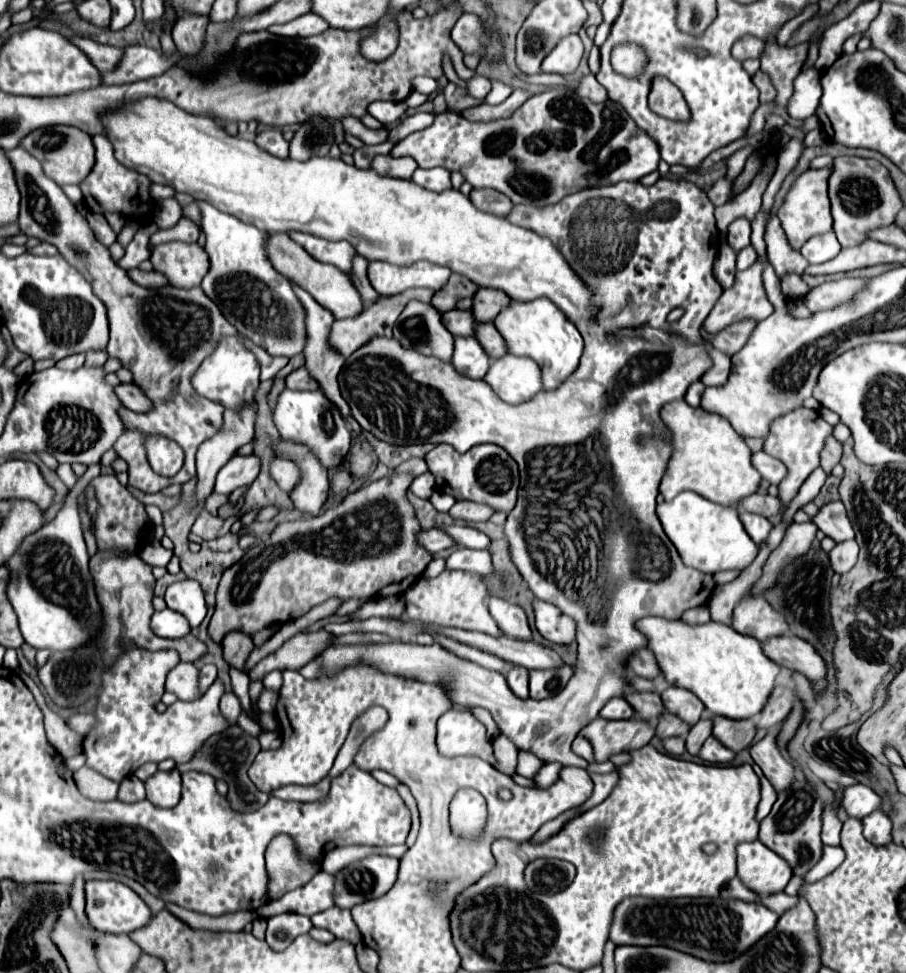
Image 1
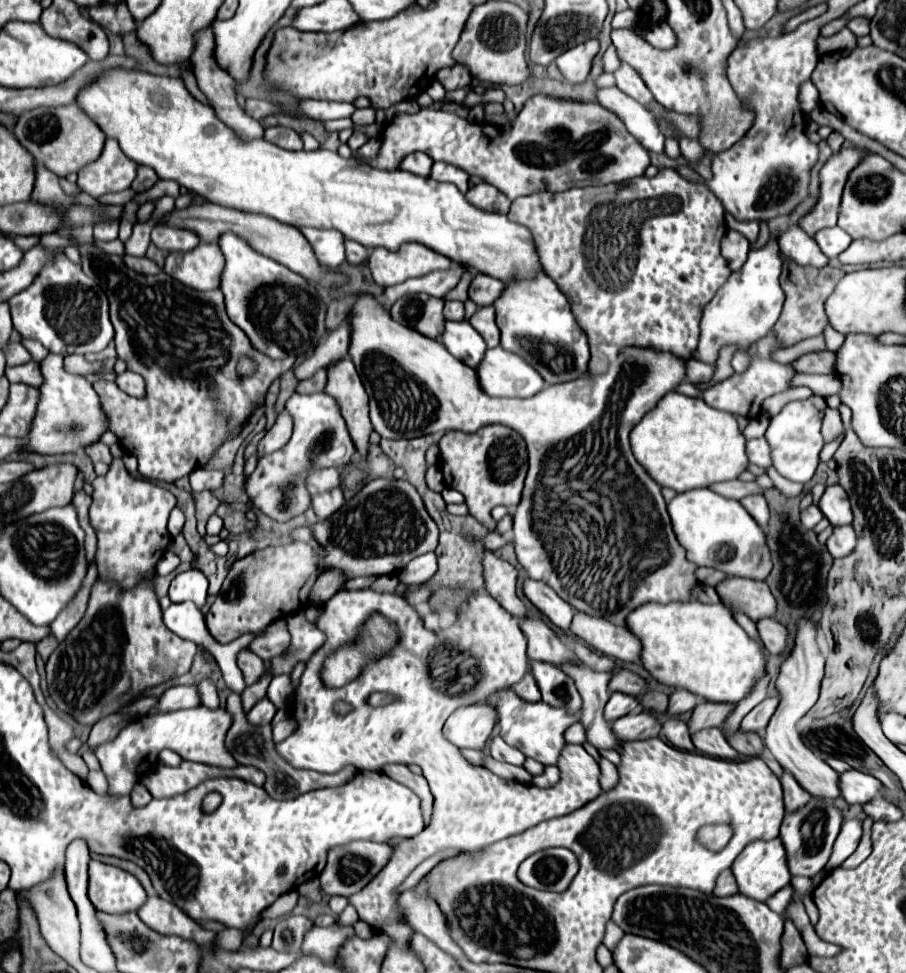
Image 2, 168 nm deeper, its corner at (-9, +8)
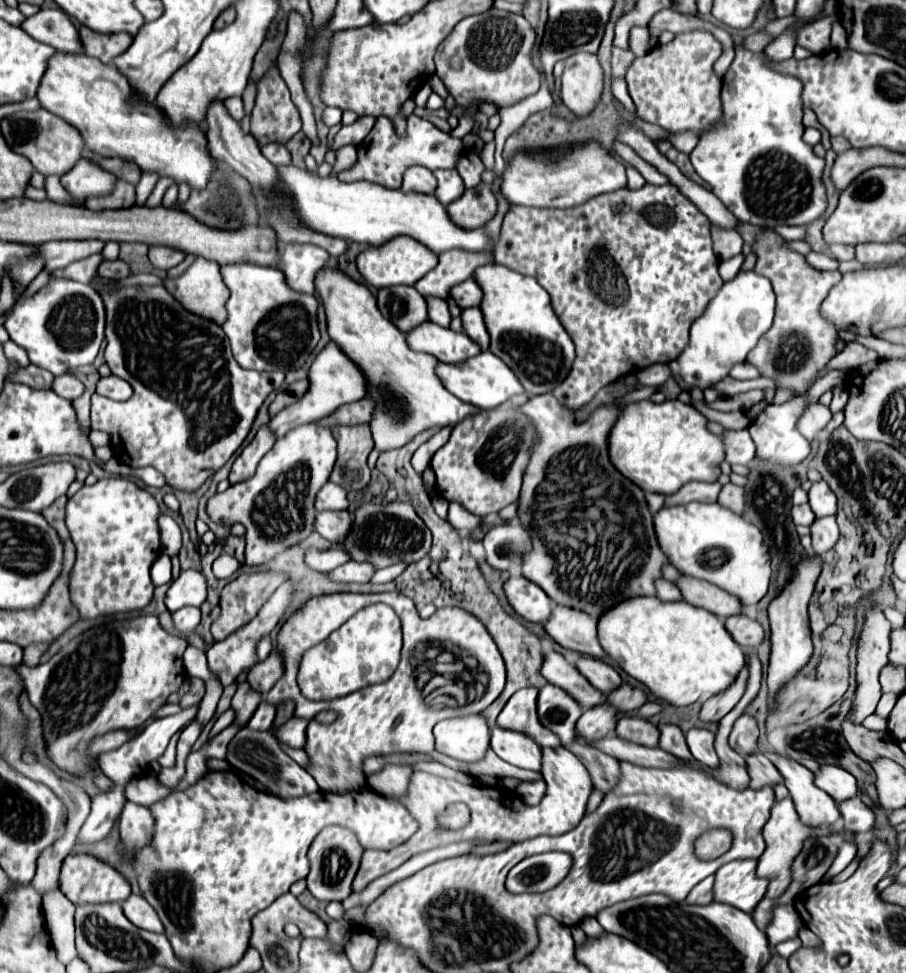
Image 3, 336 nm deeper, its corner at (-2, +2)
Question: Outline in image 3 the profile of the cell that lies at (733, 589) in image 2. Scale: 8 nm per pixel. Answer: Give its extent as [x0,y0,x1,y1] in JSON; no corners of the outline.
[675,574,741,620]

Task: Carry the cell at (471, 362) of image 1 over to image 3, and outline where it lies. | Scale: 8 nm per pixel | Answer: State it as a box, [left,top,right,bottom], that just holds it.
[405,322,481,362]

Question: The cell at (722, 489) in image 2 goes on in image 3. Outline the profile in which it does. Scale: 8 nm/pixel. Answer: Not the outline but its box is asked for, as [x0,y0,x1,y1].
[663,482,721,506]

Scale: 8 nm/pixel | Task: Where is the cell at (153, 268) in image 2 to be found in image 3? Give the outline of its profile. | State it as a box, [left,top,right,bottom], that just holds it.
[97,260,131,280]

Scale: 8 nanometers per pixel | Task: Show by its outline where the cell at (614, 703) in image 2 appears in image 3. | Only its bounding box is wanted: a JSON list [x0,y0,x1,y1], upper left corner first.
[575,702,617,742]

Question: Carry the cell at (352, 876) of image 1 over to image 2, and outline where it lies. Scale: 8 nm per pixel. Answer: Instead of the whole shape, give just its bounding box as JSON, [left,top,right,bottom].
[320,840,392,896]

